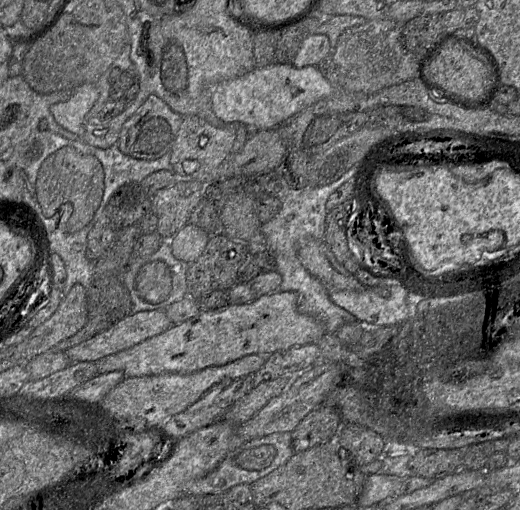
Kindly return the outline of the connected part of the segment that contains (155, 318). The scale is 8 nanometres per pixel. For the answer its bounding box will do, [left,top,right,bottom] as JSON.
[65,296,200,363]

